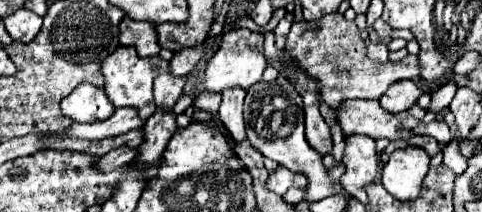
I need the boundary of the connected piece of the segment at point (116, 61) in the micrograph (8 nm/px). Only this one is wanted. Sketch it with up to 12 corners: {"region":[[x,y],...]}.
{"region":[[131,45],[103,59],[105,93],[115,107],[155,113],[159,55],[141,59]]}

